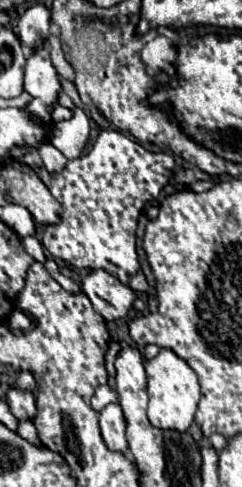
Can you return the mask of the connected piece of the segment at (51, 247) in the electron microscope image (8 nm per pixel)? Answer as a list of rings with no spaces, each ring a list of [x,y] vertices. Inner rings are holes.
[[[101,131],[83,157],[67,161],[61,171],[51,173],[49,191],[61,203],[63,213],[57,225],[47,225],[41,243],[53,257],[77,269],[103,269],[127,285],[139,271],[135,253],[137,219],[147,199],[159,195],[173,167],[171,155],[151,153],[119,131]]]

